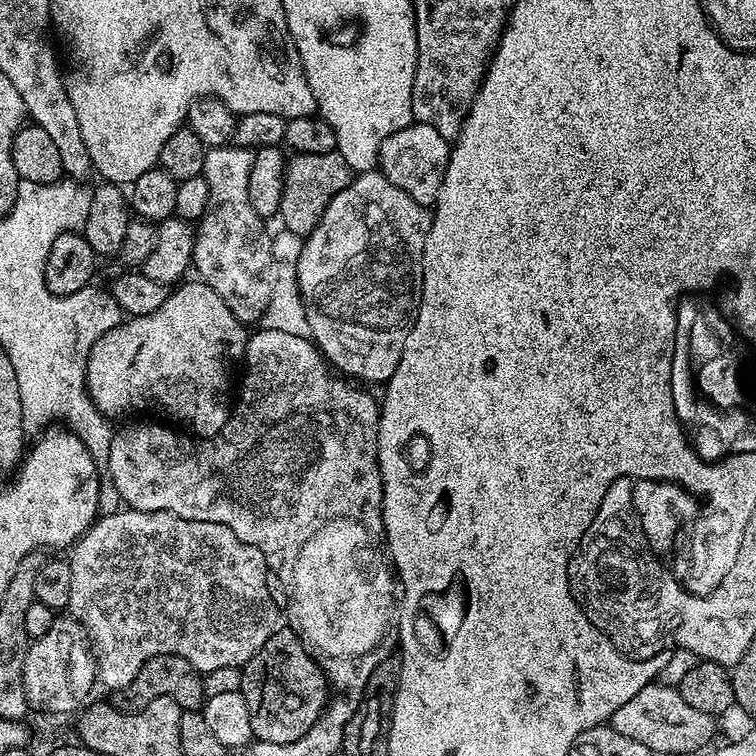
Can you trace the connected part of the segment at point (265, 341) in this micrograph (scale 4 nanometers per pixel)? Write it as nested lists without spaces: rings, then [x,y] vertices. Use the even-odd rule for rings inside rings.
[[[261,327],[259,330],[253,331],[248,337],[248,344],[244,347],[244,354],[242,357],[242,365],[244,364],[244,377],[240,380],[240,389],[235,389],[234,403],[231,405],[228,413],[228,421],[226,426],[222,426],[222,430],[213,436],[199,437],[191,434],[185,434],[183,431],[177,430],[175,427],[164,424],[128,424],[125,428],[117,427],[112,434],[112,441],[110,442],[110,450],[108,451],[108,459],[106,461],[106,476],[112,479],[112,484],[116,487],[116,492],[125,501],[123,502],[129,508],[137,508],[140,512],[169,512],[175,516],[181,516],[187,520],[201,520],[202,522],[218,522],[222,526],[226,526],[230,530],[234,530],[234,534],[238,534],[238,538],[242,538],[242,542],[246,542],[250,546],[254,546],[258,550],[262,550],[265,562],[268,563],[268,570],[284,570],[286,566],[292,564],[292,550],[294,544],[298,546],[298,538],[304,538],[304,546],[306,540],[314,538],[322,528],[326,528],[328,524],[334,522],[348,522],[348,524],[360,524],[358,518],[362,518],[364,522],[378,522],[378,514],[384,514],[384,483],[382,482],[382,474],[380,473],[380,463],[378,462],[378,430],[380,429],[380,404],[368,392],[363,392],[363,387],[357,386],[355,383],[349,382],[347,379],[341,378],[339,375],[334,374],[333,369],[330,367],[327,360],[324,359],[319,348],[308,336],[299,336],[298,334],[286,334],[286,330],[270,330],[269,328]]]

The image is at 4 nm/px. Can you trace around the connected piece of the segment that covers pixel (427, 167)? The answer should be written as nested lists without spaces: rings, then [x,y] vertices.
[[[413,122],[390,134],[390,138],[382,142],[378,168],[386,179],[398,186],[398,190],[406,190],[406,194],[410,194],[414,202],[432,206],[436,203],[438,190],[444,181],[449,151],[450,142],[442,138],[442,134],[434,130],[434,126]]]

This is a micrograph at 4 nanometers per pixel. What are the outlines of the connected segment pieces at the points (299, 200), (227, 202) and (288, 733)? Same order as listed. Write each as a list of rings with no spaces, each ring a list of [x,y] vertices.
[[[337,151],[326,154],[295,153],[284,165],[284,189],[278,213],[278,220],[284,223],[281,224],[283,231],[293,232],[301,238],[309,236],[314,226],[318,226],[326,206],[330,206],[334,194],[341,192],[353,178],[352,168]]]
[[[225,144],[222,148],[209,148],[204,154],[204,180],[206,186],[209,187],[209,200],[205,208],[204,215],[200,217],[195,225],[196,245],[192,251],[192,262],[194,272],[197,272],[199,279],[203,283],[210,286],[210,290],[214,290],[214,294],[218,294],[218,298],[222,298],[222,302],[226,302],[226,306],[230,306],[230,314],[234,314],[234,318],[238,318],[238,322],[245,326],[251,324],[259,325],[263,321],[266,314],[266,306],[270,306],[270,294],[272,293],[272,236],[270,232],[264,229],[266,224],[265,217],[254,214],[254,206],[250,206],[250,198],[246,194],[246,185],[250,183],[250,166],[254,163],[254,151],[252,148],[237,148],[235,144]]]
[[[277,627],[262,650],[250,658],[242,669],[242,686],[239,692],[246,698],[246,710],[250,710],[250,730],[259,742],[298,742],[330,703],[330,685],[324,672],[310,658],[307,647],[295,627]]]

